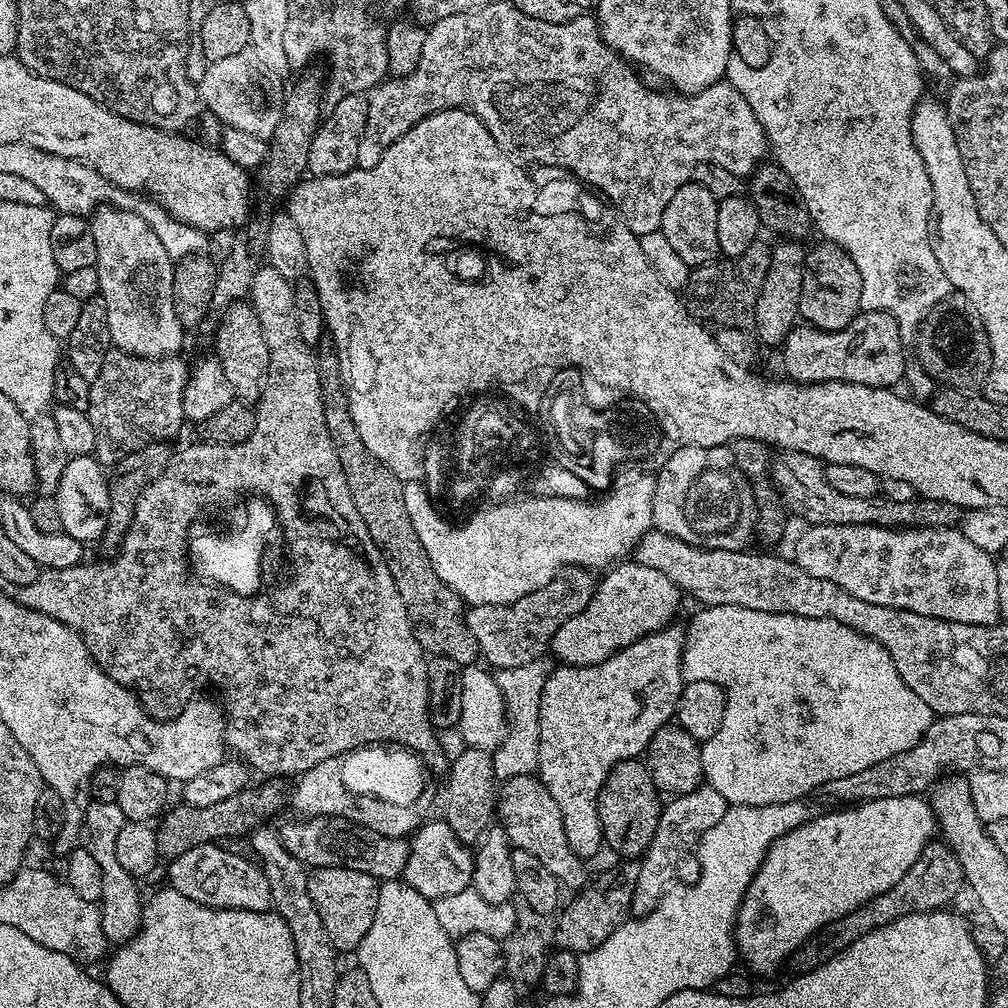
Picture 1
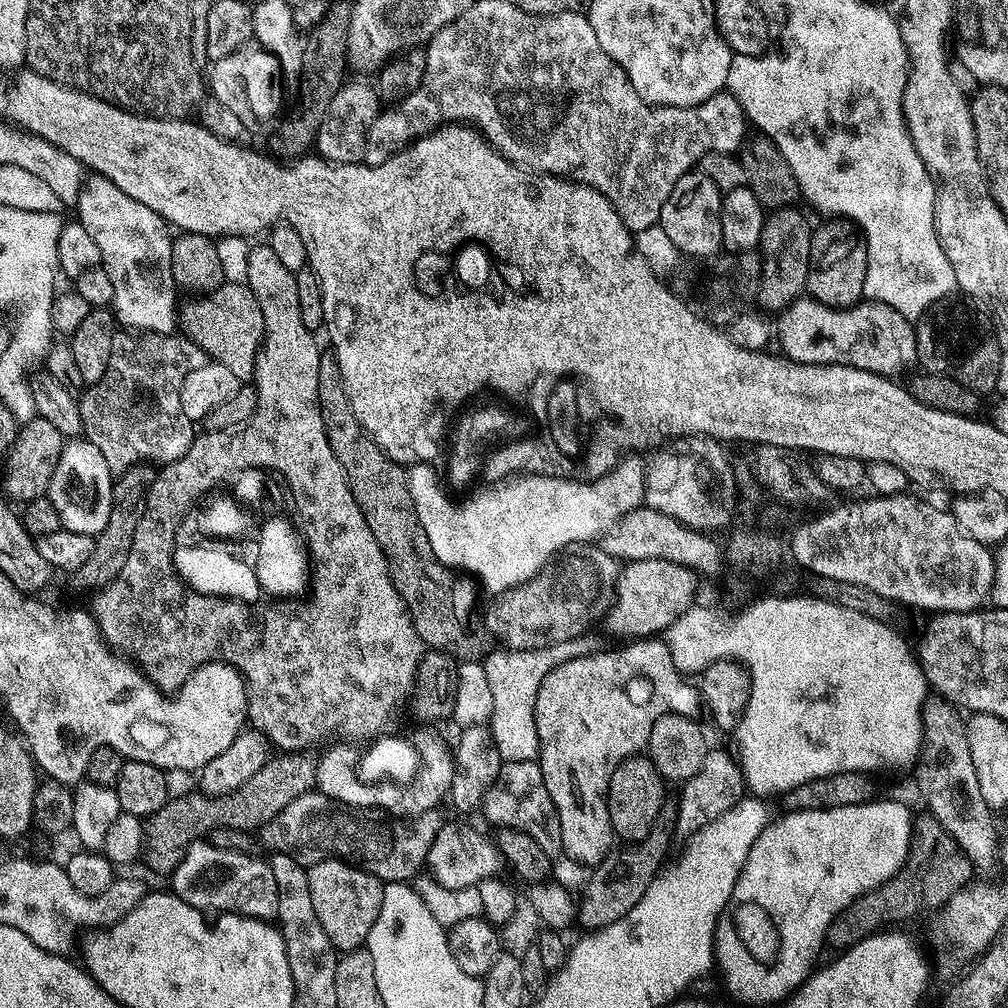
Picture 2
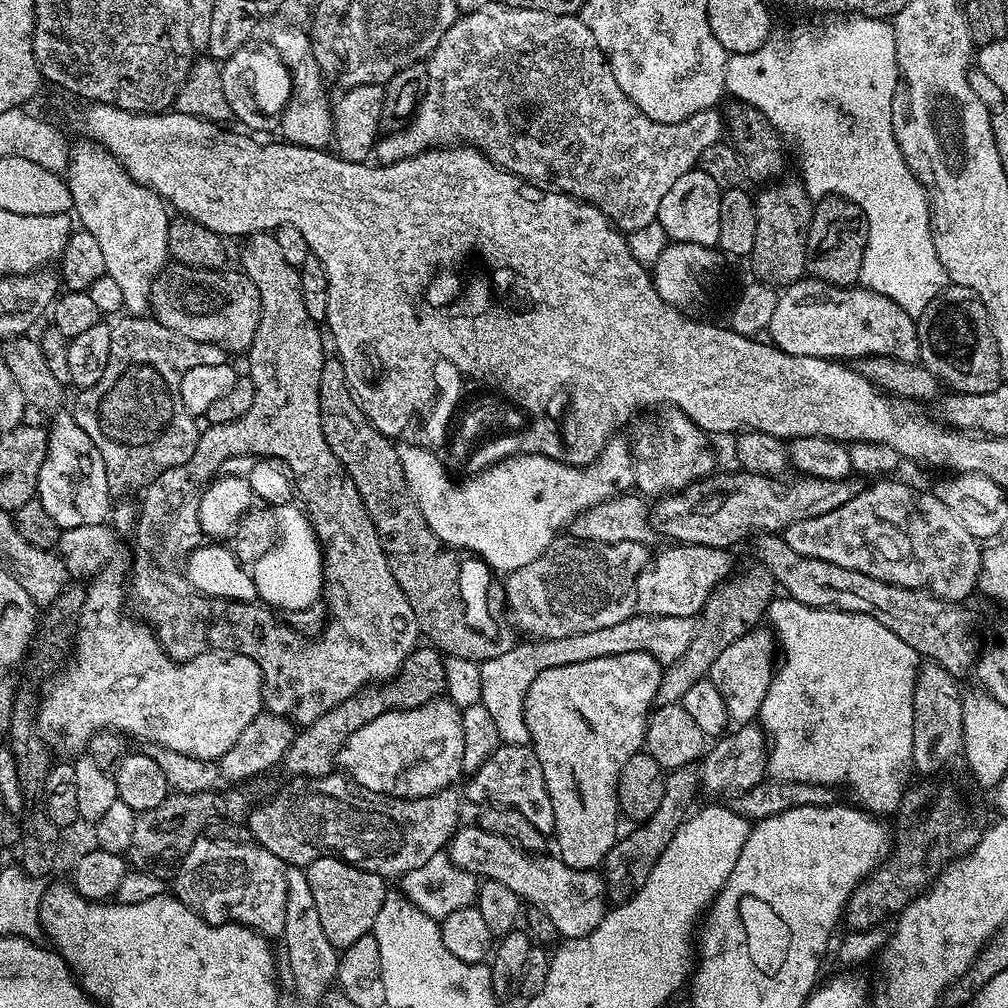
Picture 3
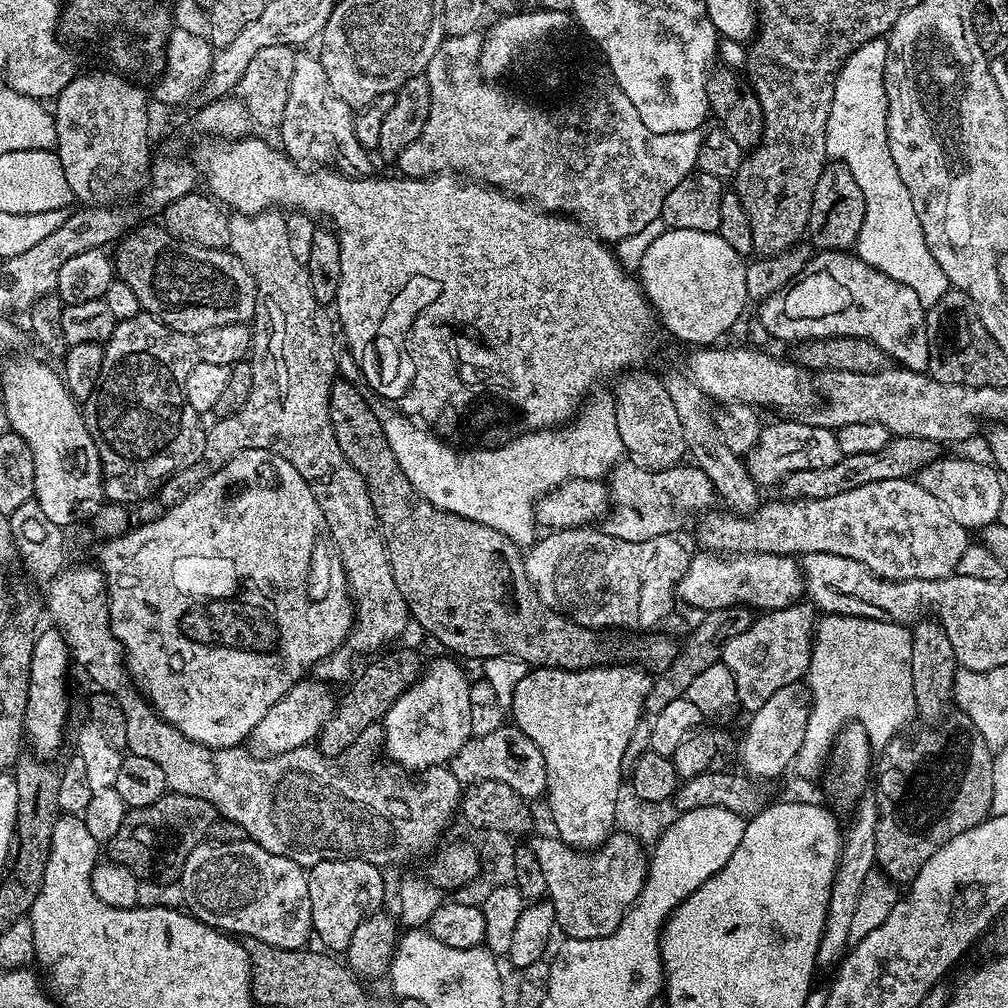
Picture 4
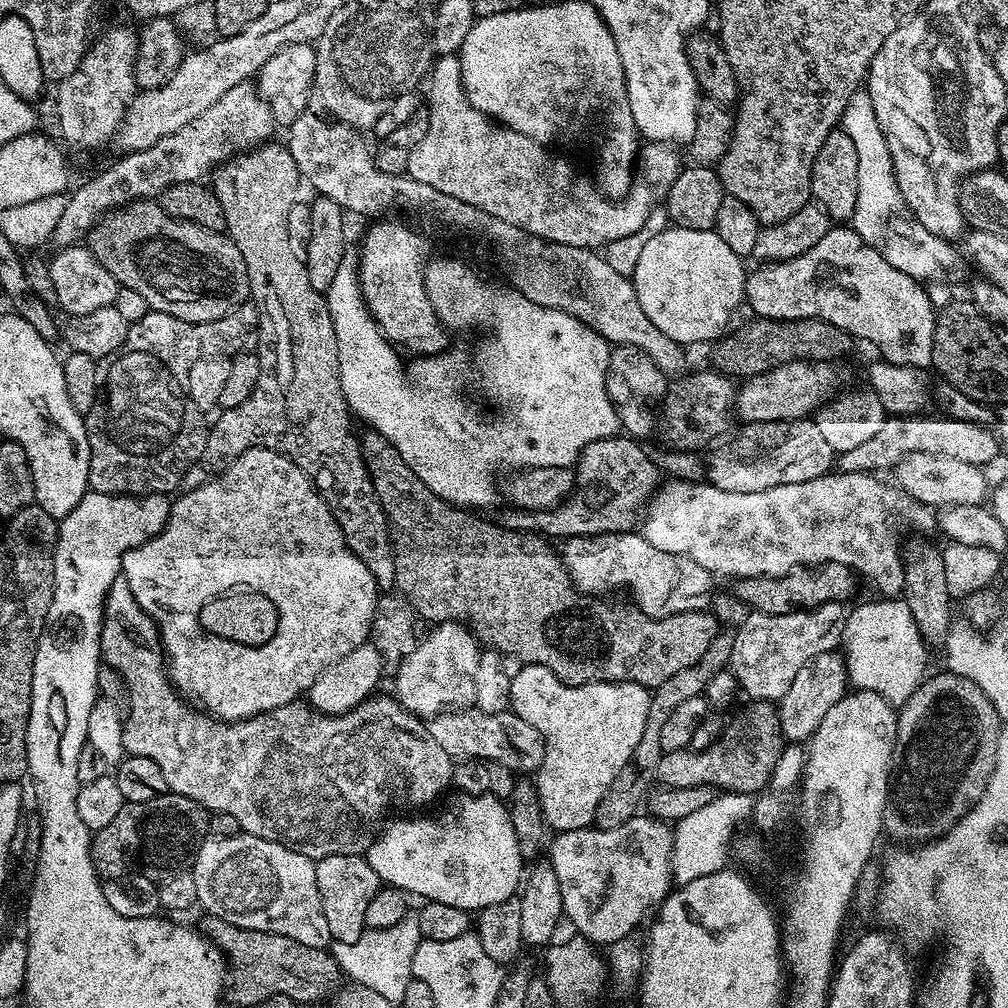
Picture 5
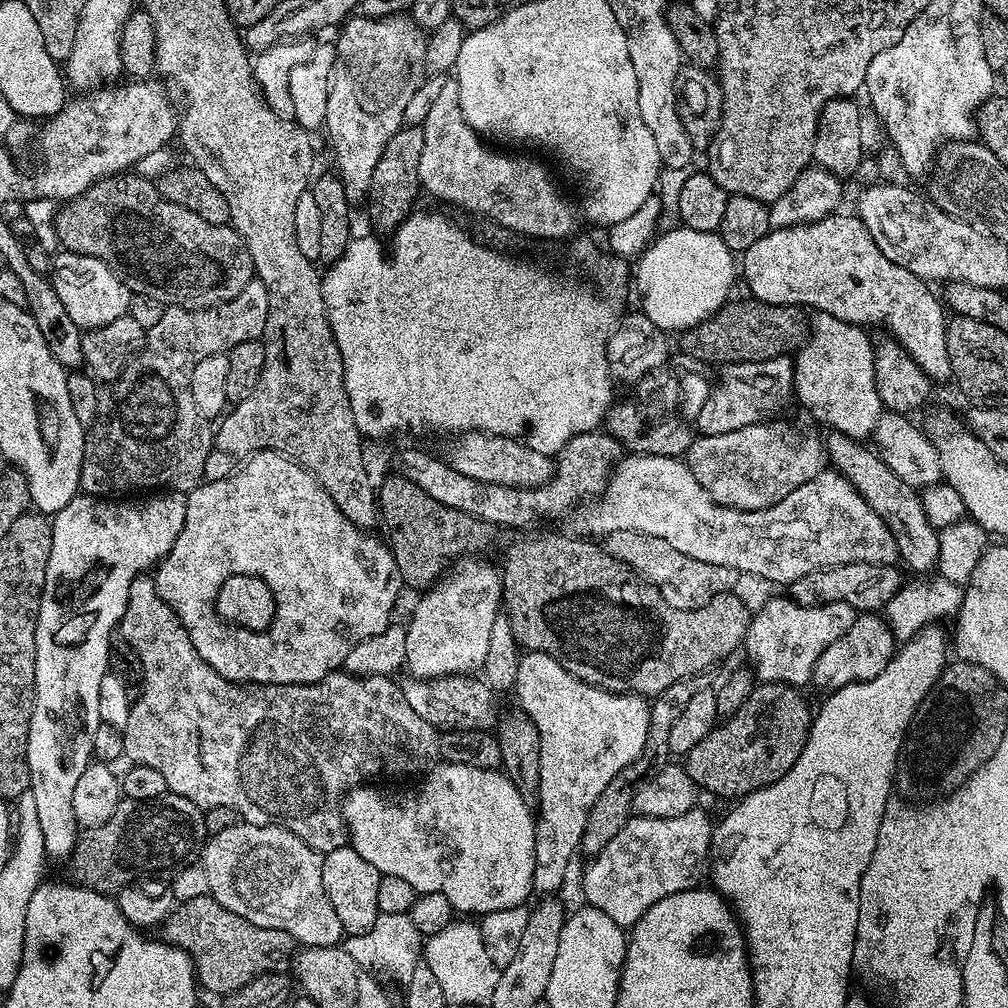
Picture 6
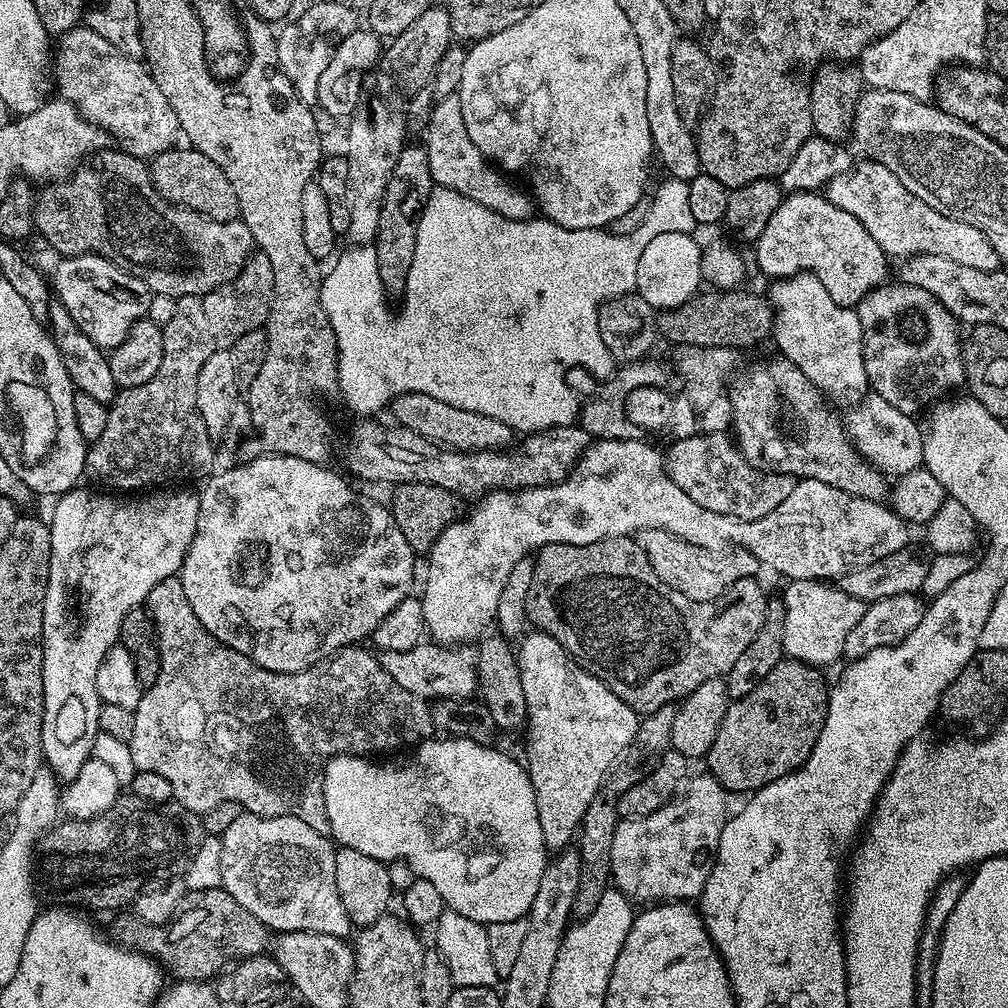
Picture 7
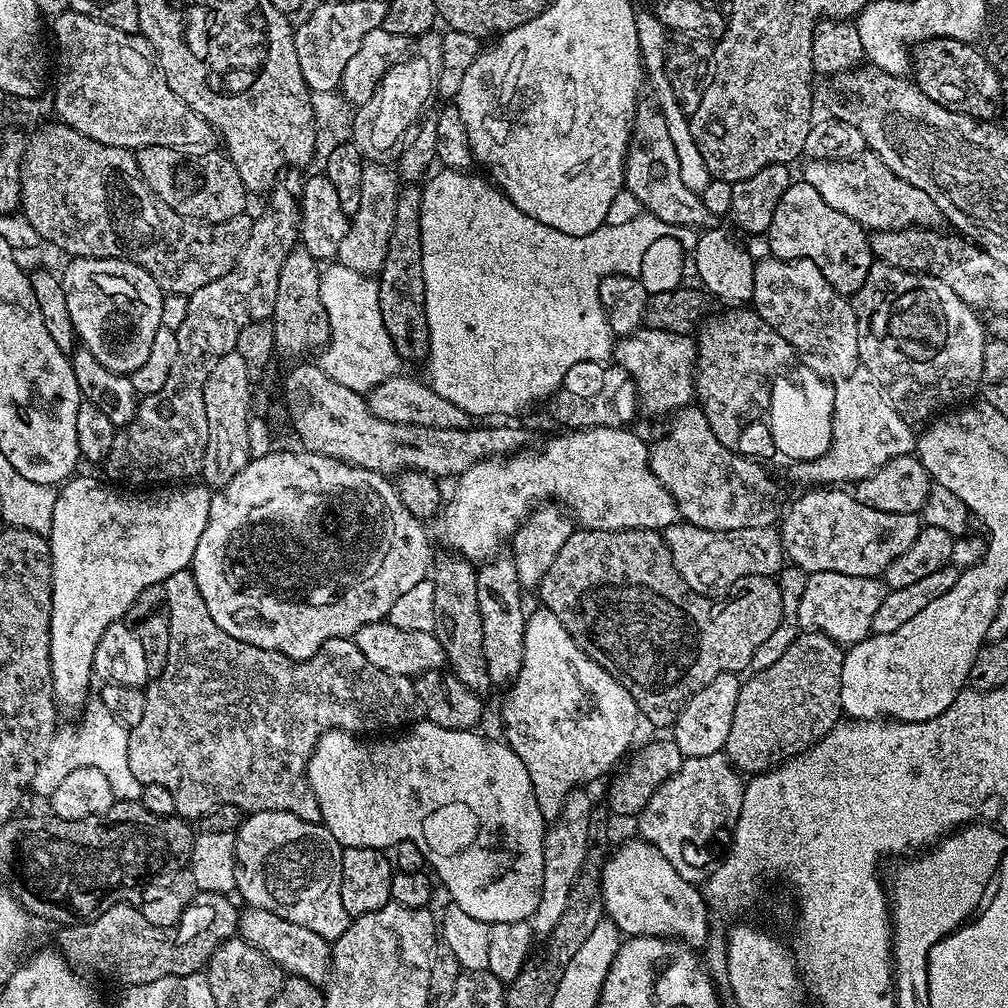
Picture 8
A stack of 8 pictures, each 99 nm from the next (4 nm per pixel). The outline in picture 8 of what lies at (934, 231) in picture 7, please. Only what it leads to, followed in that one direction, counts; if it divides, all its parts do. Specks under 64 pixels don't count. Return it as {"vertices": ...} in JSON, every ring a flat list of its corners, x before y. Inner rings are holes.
{"vertices":[[871,154,854,160,808,160,805,165,803,183,814,186,829,206,842,210,842,214,854,218,866,230,897,232,903,228,941,227,942,217,930,194,898,178,894,170]]}

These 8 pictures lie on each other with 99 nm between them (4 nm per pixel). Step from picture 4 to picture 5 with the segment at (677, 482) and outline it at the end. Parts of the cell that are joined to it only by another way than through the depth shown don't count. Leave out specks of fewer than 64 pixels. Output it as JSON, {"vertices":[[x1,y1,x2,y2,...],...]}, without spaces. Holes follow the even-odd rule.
{"vertices":[[617,434,590,442,590,446,581,450,574,465,574,484,579,490,573,491,566,506,555,509,556,517,552,520,554,535,559,538,601,536,611,532,631,532,637,527,640,511,643,508,645,511,662,483,655,462,640,444,643,443,639,439],[580,488,584,492,580,492]]}

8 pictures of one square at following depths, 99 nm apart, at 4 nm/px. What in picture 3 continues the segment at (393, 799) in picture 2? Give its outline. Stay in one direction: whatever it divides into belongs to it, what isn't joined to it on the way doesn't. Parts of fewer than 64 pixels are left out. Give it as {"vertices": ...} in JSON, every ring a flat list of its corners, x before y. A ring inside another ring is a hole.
{"vertices":[[441,698,414,710,382,714,350,734,336,763,361,784,365,793,391,794,396,798,434,796,441,788,453,787,464,772,460,713,461,709,449,699]]}

